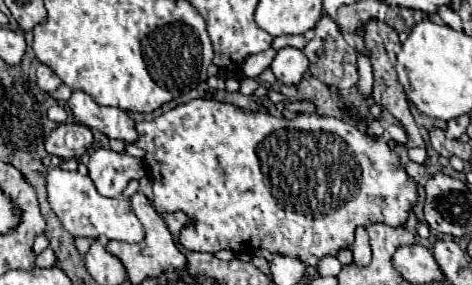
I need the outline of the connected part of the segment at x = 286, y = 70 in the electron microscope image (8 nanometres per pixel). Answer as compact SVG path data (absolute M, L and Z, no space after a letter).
M284 47L276 53L270 69L278 81L282 81L286 85L294 85L302 79L304 71L308 69L308 59L300 49Z

